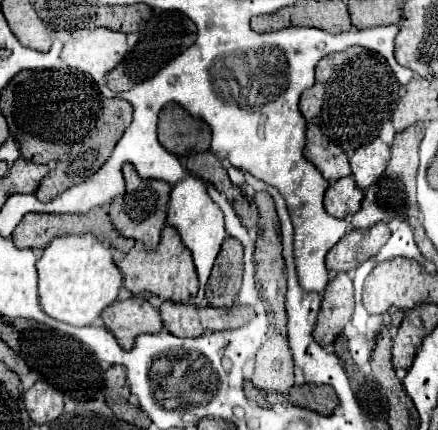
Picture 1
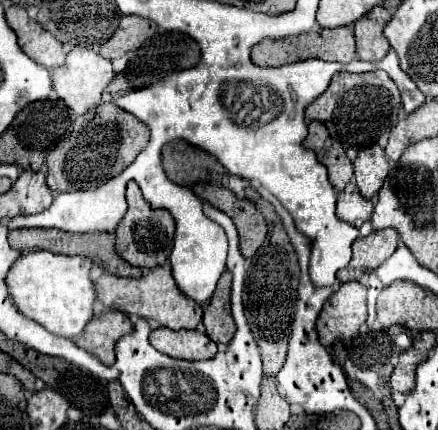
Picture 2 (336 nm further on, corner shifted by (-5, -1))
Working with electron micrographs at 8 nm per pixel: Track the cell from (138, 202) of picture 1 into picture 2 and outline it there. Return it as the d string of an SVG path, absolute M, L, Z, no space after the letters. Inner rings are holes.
M128 183L128 211L116 227L116 251L118 255L136 267L156 267L168 261L174 235L174 219L166 209L152 209L150 203L142 197L140 187Z

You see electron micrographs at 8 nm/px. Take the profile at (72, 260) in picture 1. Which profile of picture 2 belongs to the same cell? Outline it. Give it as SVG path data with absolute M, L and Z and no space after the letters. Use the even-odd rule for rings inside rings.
M52 251L24 253L8 271L6 283L12 299L28 319L34 319L58 337L78 337L94 315L96 287L90 279L92 259L82 255L56 255Z

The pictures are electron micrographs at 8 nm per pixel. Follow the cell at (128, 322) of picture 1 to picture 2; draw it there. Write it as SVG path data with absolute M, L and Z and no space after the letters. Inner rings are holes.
M108 311L100 317L94 317L82 337L76 337L76 345L94 353L102 363L106 363L106 355L112 355L114 353L114 347L118 343L120 337L128 335L132 331L132 323L128 319L126 313L122 311Z

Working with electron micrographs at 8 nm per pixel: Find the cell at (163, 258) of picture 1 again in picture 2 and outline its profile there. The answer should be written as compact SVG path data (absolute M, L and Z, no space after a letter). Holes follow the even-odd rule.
M170 263L154 267L150 273L138 279L104 273L100 279L96 279L96 293L98 293L98 299L110 309L118 309L128 315L138 315L144 319L154 319L160 325L174 329L174 331L176 329L196 329L196 325L202 321L202 307L178 289L172 277Z

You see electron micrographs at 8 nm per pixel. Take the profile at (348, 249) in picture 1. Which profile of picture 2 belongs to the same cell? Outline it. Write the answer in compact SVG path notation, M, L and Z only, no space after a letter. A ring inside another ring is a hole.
M380 229L368 237L360 237L352 243L352 261L346 269L340 269L338 279L342 283L360 279L366 271L372 271L382 261L386 261L398 243L396 229Z

